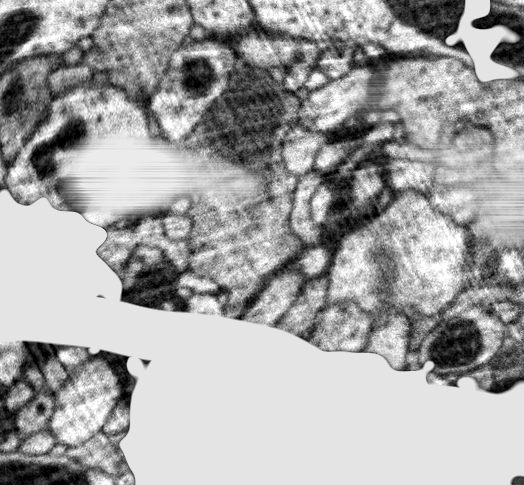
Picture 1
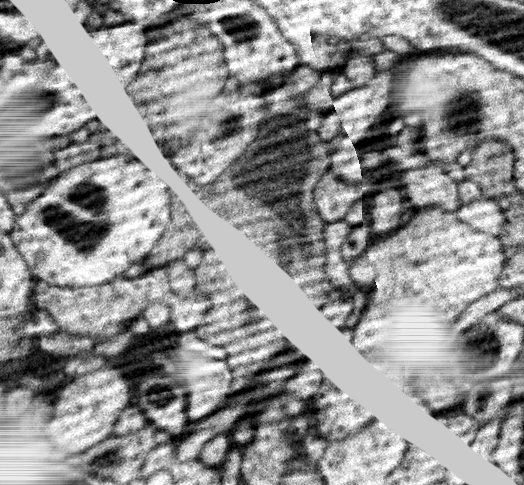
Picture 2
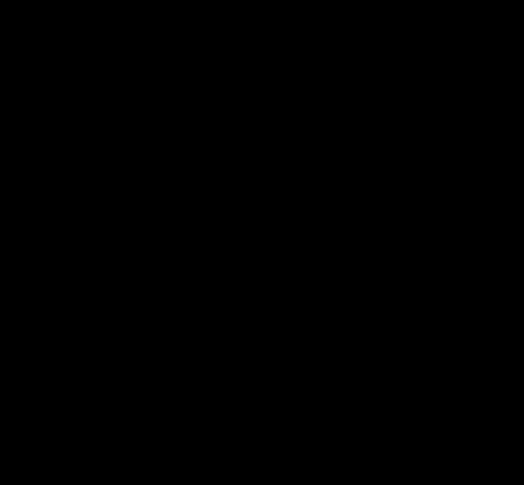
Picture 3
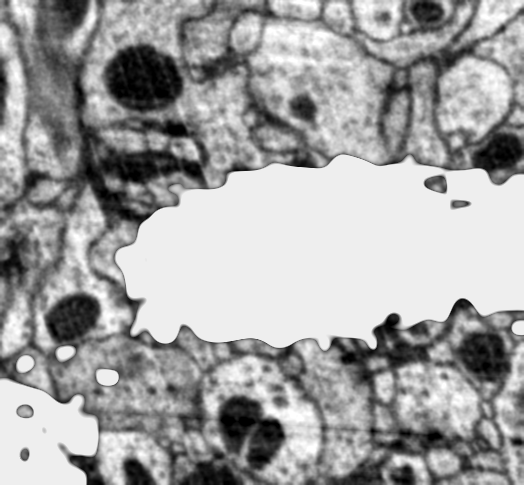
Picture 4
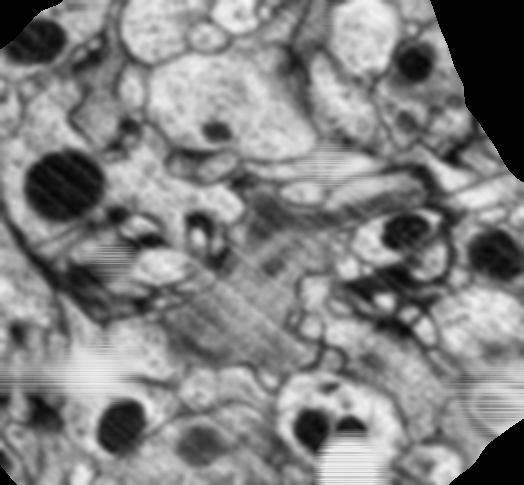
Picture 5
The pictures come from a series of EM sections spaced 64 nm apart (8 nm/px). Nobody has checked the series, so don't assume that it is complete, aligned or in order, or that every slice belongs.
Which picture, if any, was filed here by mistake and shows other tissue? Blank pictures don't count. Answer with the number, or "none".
none

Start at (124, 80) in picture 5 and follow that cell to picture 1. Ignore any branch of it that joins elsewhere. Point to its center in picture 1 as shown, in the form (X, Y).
(459, 203)

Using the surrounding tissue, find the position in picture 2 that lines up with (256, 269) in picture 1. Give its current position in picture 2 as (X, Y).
(260, 341)

